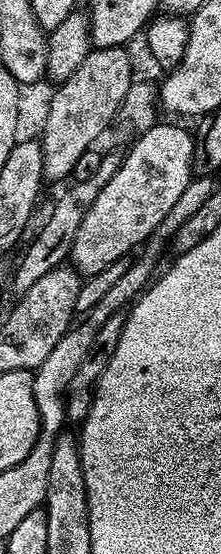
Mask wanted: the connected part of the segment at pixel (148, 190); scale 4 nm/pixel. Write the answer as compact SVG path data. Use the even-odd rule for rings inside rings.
M160 120L157 121L154 126L150 127L148 131L141 133L135 140L137 140L137 142L129 148L128 155L126 153L123 155L118 172L114 172L114 176L110 176L110 184L106 184L106 188L102 188L102 192L98 192L98 200L94 200L94 204L91 206L90 212L86 212L86 220L82 220L82 228L78 228L78 236L72 245L70 262L81 275L87 276L90 274L97 274L98 272L102 272L102 268L106 268L110 264L114 264L118 261L118 259L131 255L131 250L134 249L133 251L135 251L137 247L147 240L158 224L165 219L166 212L170 211L170 208L177 203L178 196L182 195L186 186L192 182L194 177L192 157L194 156L194 144L196 143L196 140L191 129L187 130L184 126L175 126L172 122L163 122L163 120Z

